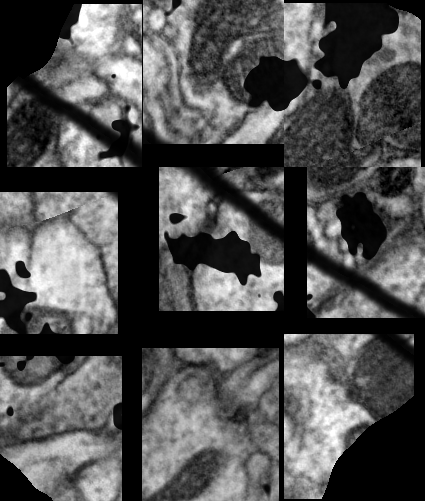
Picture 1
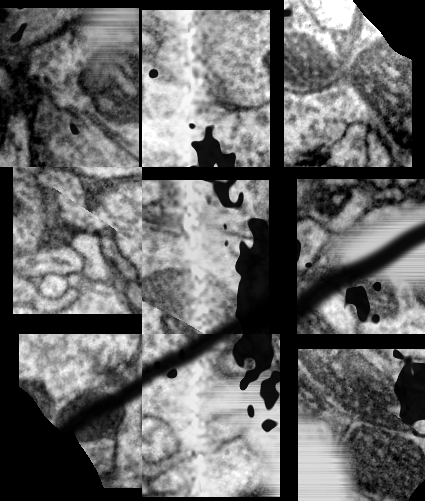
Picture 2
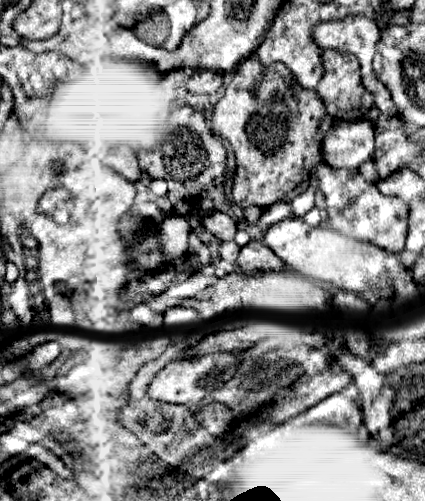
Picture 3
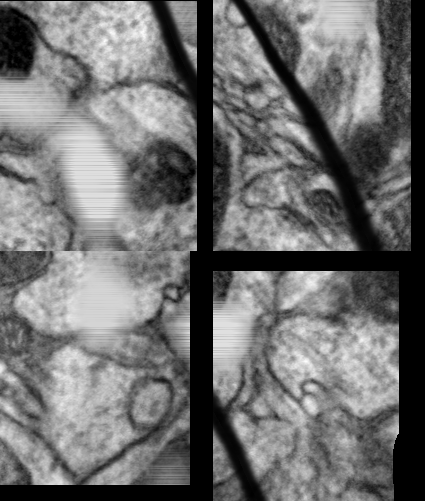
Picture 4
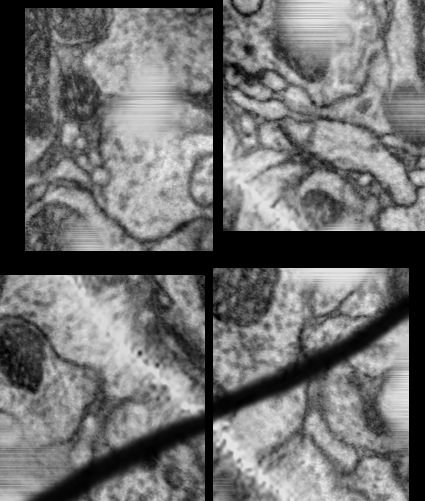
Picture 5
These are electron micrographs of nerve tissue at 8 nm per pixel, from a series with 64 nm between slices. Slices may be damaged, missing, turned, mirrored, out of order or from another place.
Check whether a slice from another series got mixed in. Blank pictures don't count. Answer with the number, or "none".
3

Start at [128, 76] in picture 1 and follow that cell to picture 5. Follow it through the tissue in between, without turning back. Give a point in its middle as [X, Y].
[350, 148]

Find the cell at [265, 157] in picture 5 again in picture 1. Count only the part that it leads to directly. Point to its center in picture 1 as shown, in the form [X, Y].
[88, 87]

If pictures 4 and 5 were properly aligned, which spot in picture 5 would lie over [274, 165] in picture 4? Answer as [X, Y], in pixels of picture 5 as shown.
[263, 164]

